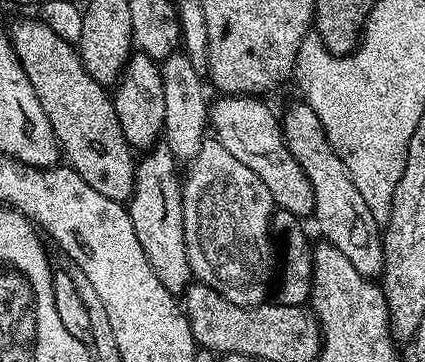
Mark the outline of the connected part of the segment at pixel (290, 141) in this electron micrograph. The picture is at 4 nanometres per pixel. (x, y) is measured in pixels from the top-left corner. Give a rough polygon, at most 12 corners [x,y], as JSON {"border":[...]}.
{"border":[[305,100],[281,114],[309,180],[313,222],[363,278],[383,272],[383,236]]}

